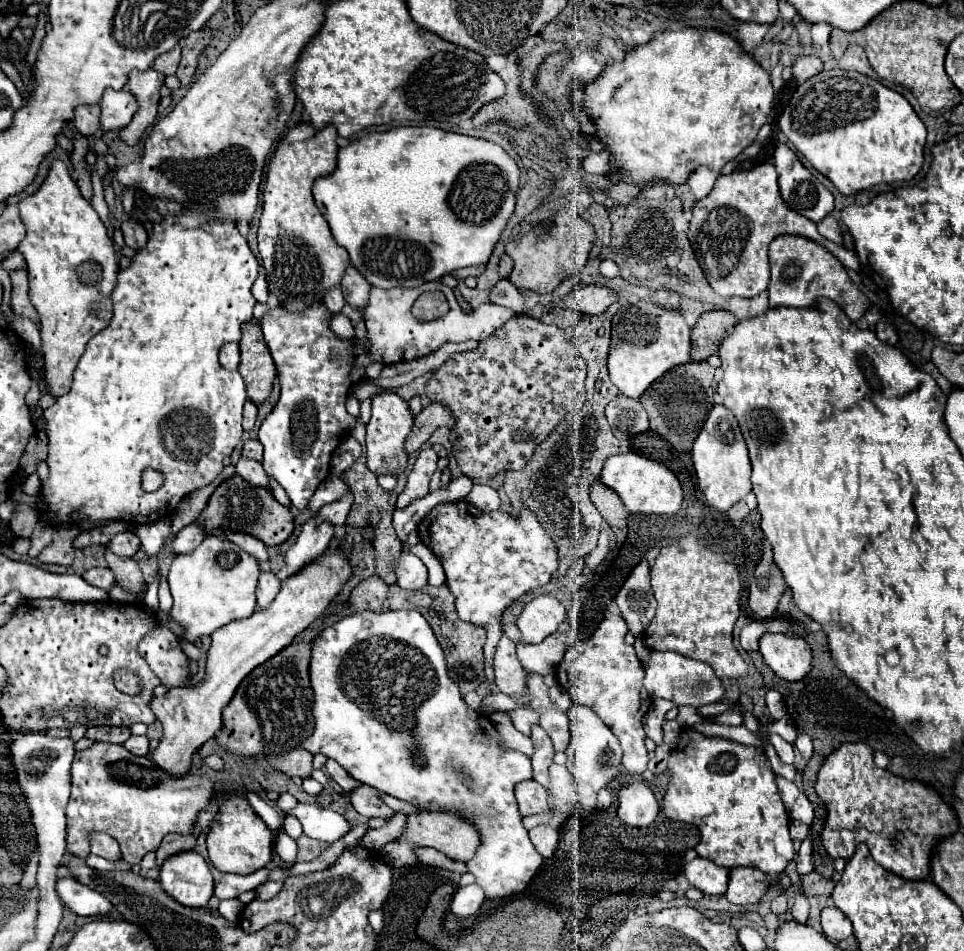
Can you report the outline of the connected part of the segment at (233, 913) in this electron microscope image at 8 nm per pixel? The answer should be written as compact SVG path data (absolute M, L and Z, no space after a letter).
M229 898L229 900L219 900L219 904L217 904L217 910L219 910L219 914L223 916L223 918L227 918L227 920L237 920L239 918L239 914L241 914L241 910L245 908L245 904L239 900L239 898Z

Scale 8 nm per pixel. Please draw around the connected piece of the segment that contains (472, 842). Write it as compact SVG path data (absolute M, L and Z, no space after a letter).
M419 812L419 814L411 814L407 816L407 830L401 838L397 838L395 842L389 842L387 846L383 846L381 854L385 856L385 860L391 866L409 866L417 862L415 852L411 850L413 846L433 846L439 852L443 852L445 856L459 860L459 862L467 862L473 858L473 854L477 852L477 846L481 846L481 832L475 830L477 826L473 826L473 822L469 822L467 818L461 818L459 814L453 812Z

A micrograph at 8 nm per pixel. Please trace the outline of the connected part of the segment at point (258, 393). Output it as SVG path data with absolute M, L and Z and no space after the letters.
M251 320L241 326L241 332L243 336L239 342L241 348L239 374L247 384L249 400L259 406L269 398L277 372L273 358L267 350L267 344L263 340L261 326L255 320Z

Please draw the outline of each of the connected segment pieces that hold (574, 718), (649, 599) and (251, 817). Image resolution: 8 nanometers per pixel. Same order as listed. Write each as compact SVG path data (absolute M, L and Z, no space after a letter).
M573 704L569 708L569 728L571 728L571 744L567 748L567 768L575 778L575 790L579 796L589 798L597 794L601 788L605 788L615 776L621 774L621 744L617 742L617 736L593 714L593 710Z
M641 560L633 568L629 578L625 580L621 590L617 592L615 600L621 610L621 616L625 618L627 626L629 626L629 632L633 636L641 636L645 632L647 624L651 622L655 608L657 608L657 602L653 598L651 584L649 584L647 560Z
M225 796L217 820L211 826L207 834L207 850L209 860L219 872L231 872L231 874L251 874L271 862L273 856L273 832L267 828L267 824L253 812L249 802L239 796Z

